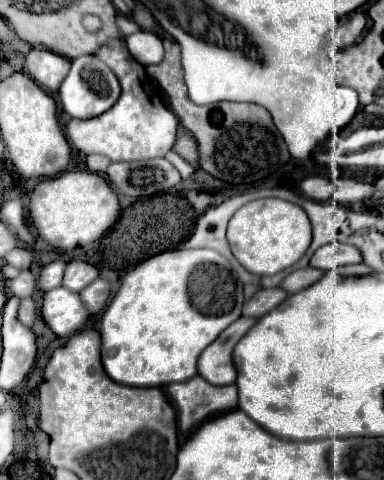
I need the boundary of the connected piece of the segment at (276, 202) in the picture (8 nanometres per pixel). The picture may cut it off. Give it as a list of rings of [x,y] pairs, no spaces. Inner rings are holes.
[[[262,198],[242,206],[228,224],[228,242],[234,258],[256,276],[274,276],[294,266],[312,242],[312,224],[304,210],[280,198]]]

